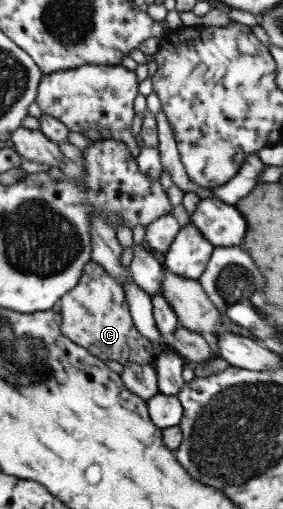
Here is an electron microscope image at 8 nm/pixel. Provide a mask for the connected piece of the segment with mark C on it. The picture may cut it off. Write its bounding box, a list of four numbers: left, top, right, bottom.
[60,259,157,365]

